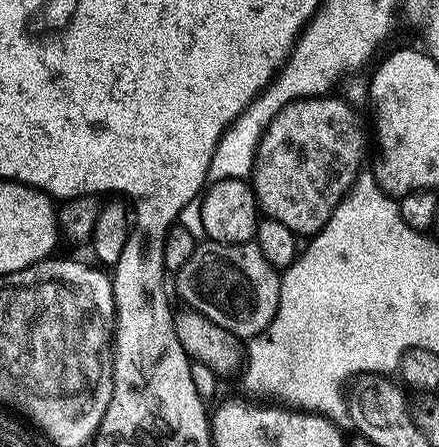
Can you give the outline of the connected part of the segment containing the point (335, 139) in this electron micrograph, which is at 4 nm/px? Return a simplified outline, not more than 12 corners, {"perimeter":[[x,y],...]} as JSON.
{"perimeter":[[336,95],[282,107],[256,151],[259,212],[319,233],[370,137]]}

